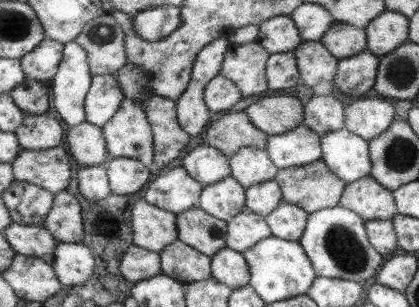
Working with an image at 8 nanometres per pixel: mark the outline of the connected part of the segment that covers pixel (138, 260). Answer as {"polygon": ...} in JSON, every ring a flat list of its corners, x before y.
{"polygon":[[132,244,123,258,123,276,133,285,162,274,162,254]]}

